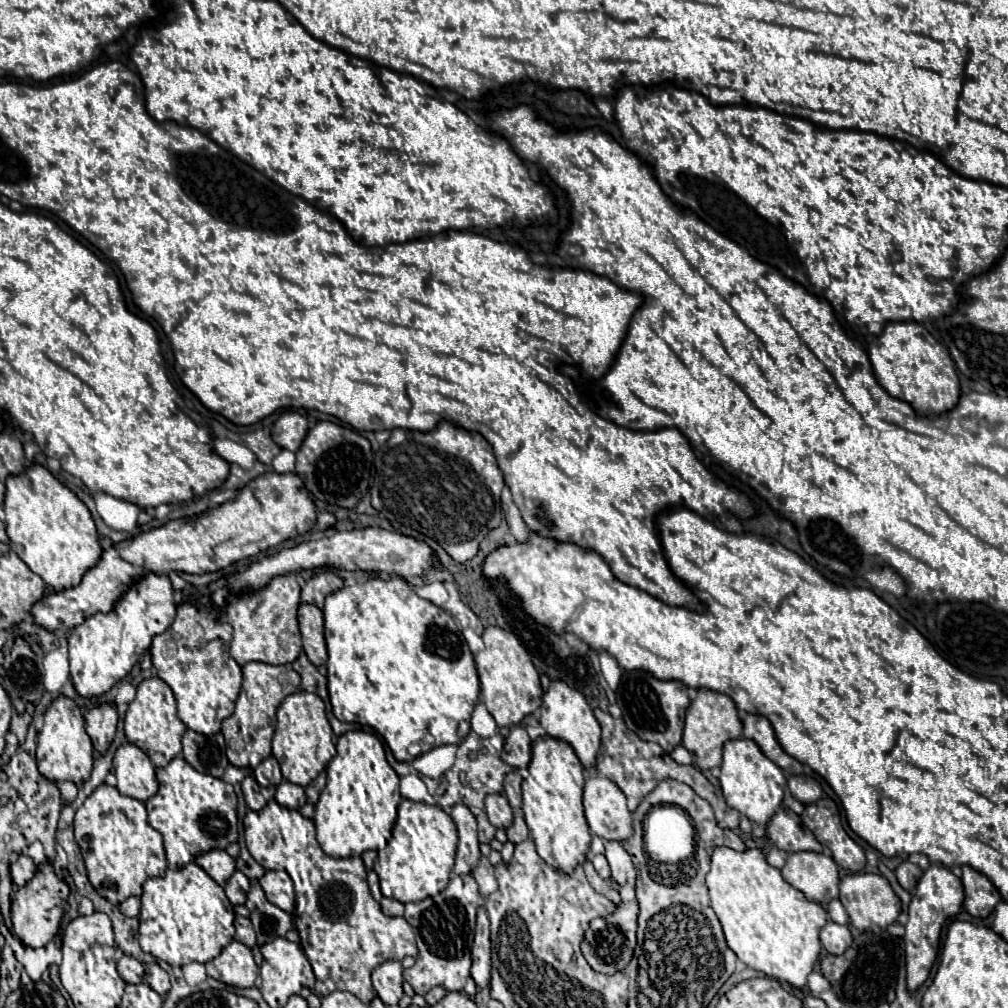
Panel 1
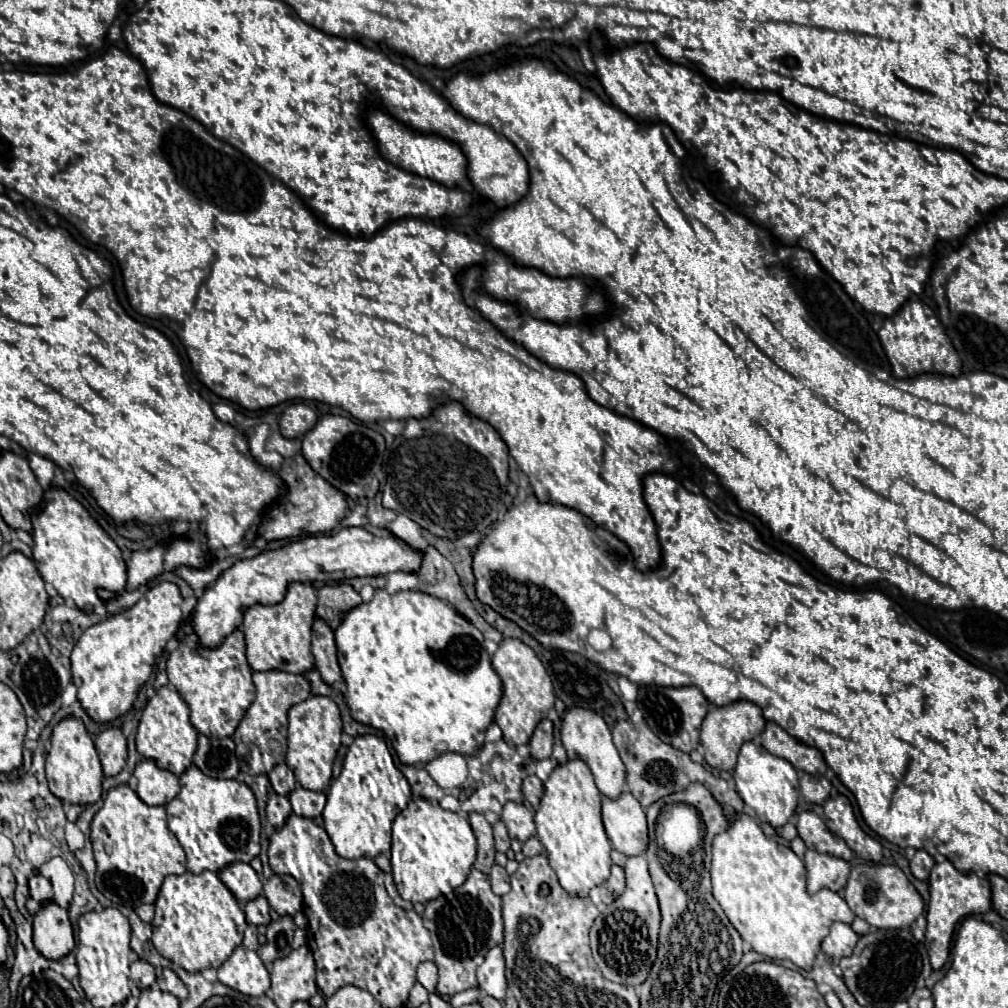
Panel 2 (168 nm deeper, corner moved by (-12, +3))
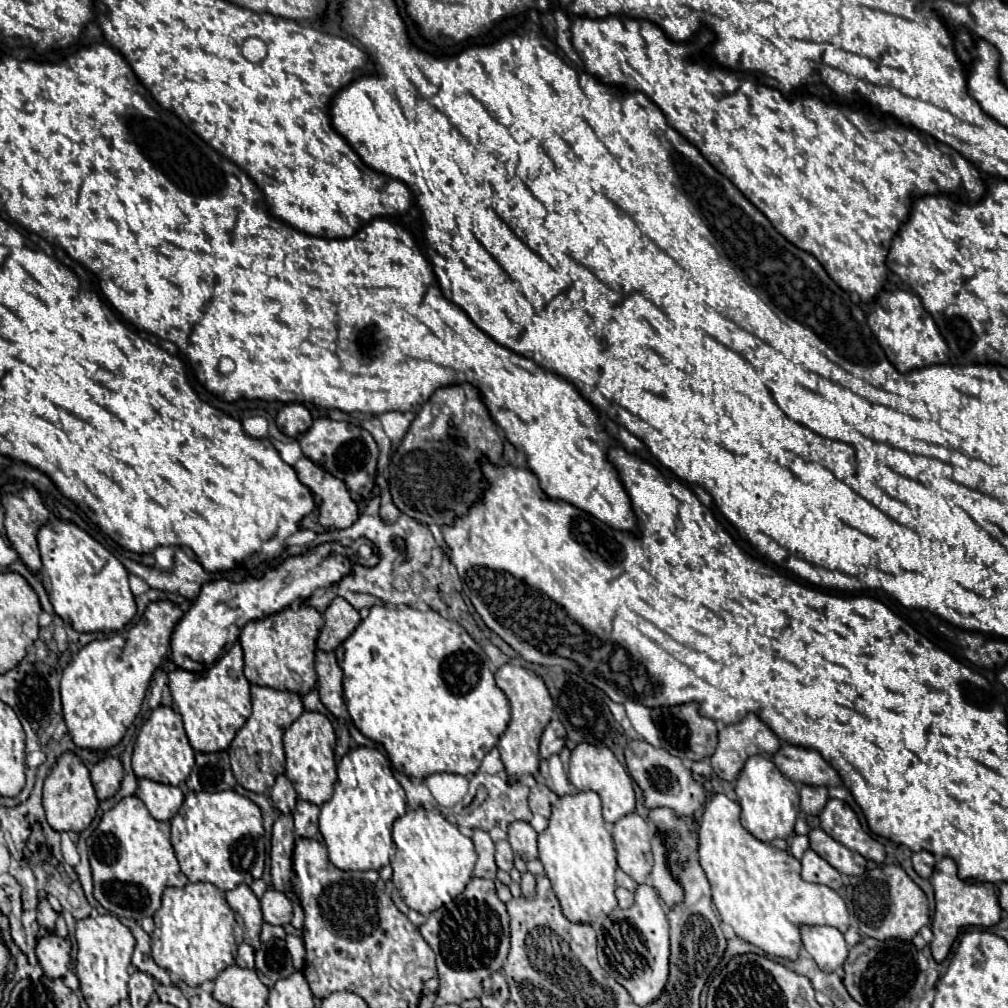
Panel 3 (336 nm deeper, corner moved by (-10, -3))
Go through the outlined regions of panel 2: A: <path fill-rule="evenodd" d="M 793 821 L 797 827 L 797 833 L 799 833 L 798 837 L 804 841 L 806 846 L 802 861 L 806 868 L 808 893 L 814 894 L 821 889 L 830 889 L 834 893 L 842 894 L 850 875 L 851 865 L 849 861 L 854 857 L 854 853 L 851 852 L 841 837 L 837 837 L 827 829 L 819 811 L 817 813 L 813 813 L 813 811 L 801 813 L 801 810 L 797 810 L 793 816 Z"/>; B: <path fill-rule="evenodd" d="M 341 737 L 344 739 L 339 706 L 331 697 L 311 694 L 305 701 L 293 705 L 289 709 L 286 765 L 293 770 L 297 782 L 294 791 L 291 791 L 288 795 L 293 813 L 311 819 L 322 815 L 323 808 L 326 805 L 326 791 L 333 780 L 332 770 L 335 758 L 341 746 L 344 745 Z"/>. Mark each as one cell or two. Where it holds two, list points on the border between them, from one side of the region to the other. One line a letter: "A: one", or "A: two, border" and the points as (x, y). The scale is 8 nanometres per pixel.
A: two, border (806, 849), (812, 848), (820, 852), (834, 854), (848, 862)
B: two, border (297, 783), (312, 790), (325, 791)

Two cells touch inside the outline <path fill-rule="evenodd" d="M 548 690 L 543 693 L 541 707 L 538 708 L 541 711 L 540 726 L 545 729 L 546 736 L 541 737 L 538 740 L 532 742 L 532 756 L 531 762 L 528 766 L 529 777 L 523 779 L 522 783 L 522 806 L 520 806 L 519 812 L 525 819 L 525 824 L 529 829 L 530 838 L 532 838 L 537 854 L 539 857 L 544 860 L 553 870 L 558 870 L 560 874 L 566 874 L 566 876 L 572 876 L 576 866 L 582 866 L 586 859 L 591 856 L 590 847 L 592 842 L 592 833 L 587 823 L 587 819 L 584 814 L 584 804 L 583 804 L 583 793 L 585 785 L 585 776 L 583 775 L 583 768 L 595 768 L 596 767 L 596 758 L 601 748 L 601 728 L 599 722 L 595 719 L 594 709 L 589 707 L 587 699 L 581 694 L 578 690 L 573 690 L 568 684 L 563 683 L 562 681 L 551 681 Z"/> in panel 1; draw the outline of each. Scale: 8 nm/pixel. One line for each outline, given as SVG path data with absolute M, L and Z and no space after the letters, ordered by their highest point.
M551 681L548 690L543 693L540 726L555 740L562 740L573 748L584 768L595 768L596 758L601 748L601 728L595 719L594 709L589 707L587 699L578 690L573 690L562 681Z
M546 735L532 742L529 777L522 783L522 806L519 812L525 819L537 854L553 870L572 876L576 866L582 866L591 856L592 833L584 814L584 766L569 744Z

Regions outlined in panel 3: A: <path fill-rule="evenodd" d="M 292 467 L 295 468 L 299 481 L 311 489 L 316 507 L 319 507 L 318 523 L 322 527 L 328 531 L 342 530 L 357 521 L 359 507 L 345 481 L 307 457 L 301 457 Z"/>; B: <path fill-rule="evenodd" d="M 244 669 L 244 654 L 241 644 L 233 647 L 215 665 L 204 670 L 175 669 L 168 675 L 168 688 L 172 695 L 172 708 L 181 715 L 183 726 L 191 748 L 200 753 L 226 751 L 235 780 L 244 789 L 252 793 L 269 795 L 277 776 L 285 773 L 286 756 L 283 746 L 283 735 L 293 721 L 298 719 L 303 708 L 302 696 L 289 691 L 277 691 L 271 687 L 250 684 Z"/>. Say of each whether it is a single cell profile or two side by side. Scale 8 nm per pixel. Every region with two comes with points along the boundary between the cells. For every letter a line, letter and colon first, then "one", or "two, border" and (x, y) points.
A: one
B: two, border (250, 684), (250, 714), (236, 731), (226, 750)

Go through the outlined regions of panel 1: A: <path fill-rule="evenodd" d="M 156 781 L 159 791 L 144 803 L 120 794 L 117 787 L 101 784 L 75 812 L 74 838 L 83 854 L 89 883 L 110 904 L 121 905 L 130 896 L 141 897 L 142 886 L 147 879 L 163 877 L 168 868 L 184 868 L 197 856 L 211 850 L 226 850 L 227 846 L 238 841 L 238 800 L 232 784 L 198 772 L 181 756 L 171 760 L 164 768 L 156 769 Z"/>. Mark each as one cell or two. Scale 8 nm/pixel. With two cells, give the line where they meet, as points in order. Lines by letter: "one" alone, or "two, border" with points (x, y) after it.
A: two, border (144, 802), (147, 821), (162, 838), (168, 867)

